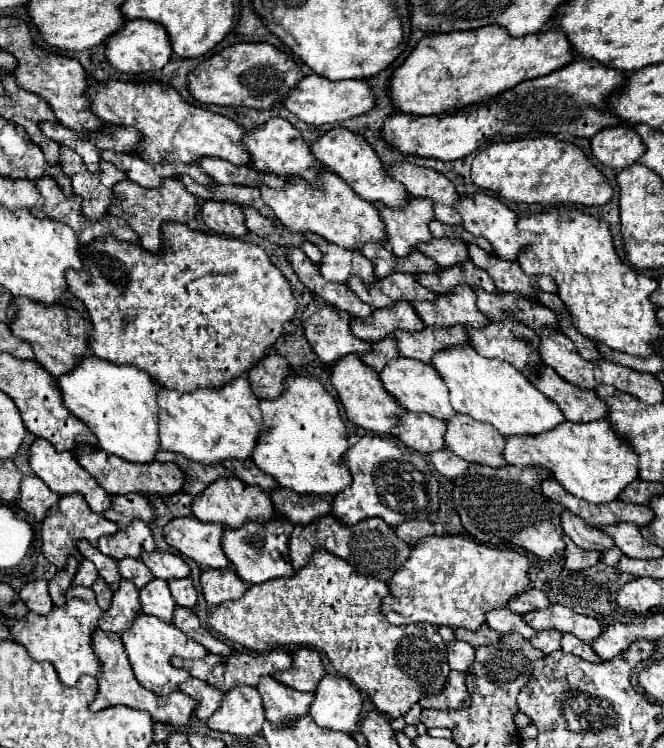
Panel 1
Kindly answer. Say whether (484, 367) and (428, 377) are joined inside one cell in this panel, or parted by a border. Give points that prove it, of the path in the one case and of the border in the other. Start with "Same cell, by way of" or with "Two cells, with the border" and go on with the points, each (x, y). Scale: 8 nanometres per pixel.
Two cells, with the border (432, 363), (432, 366), (440, 373), (442, 380), (446, 383), (449, 390), (450, 404), (457, 413)

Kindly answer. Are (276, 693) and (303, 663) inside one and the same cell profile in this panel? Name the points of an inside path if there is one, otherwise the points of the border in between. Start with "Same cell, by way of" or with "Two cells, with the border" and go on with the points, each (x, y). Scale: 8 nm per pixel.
Two cells, with the border (273, 676), (278, 682), (285, 684), (285, 687), (290, 687), (300, 692), (314, 693)

